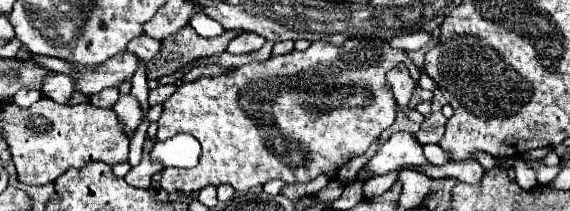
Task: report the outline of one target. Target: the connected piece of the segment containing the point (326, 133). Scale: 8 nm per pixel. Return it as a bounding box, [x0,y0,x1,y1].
[157,38,421,192]

